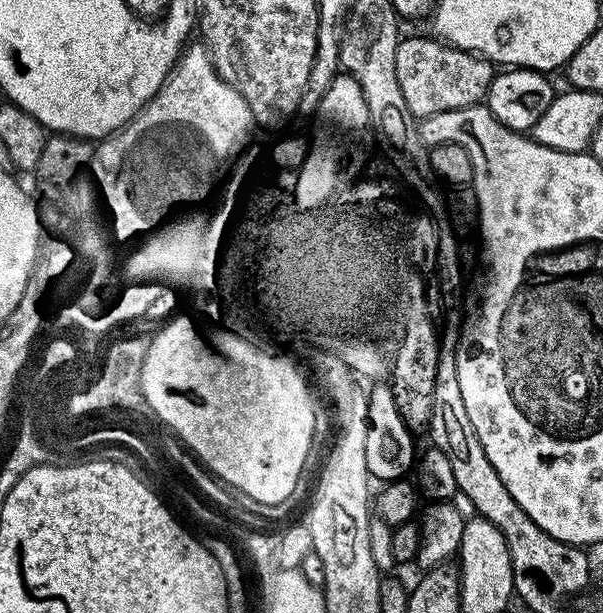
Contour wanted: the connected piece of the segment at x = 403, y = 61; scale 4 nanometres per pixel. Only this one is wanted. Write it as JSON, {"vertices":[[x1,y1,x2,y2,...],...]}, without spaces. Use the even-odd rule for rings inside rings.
{"vertices":[[404,36,397,47,397,80,401,82,409,111,417,119,437,111,480,104,497,72,496,66,478,53,431,37]]}

